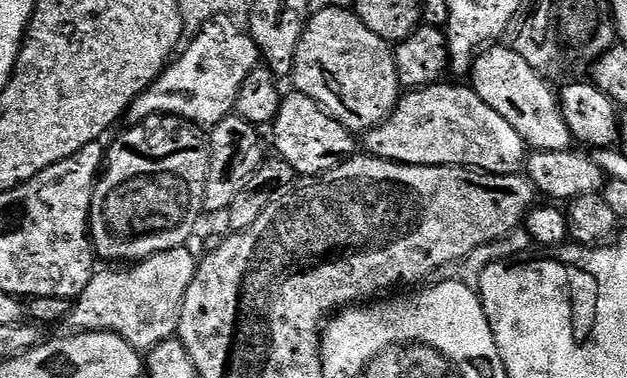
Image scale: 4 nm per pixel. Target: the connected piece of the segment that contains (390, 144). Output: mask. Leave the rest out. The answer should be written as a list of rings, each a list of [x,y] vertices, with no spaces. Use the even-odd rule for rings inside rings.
[[[446,84],[403,92],[394,110],[379,125],[365,130],[365,152],[405,165],[461,165],[484,173],[517,174],[528,156],[526,141],[469,84]]]

